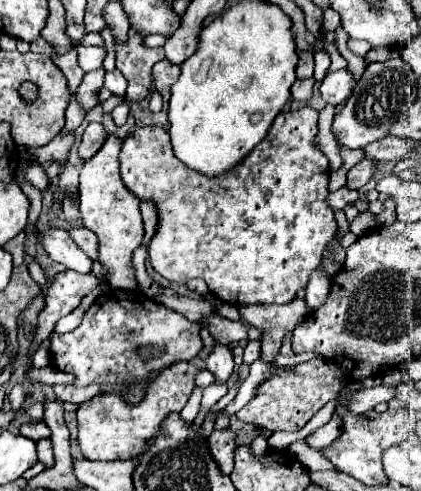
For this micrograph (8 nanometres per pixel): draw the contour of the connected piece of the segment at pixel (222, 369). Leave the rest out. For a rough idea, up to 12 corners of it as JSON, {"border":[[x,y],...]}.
{"border":[[216,344],[206,360],[206,370],[216,384],[226,384],[234,372],[234,356]]}

